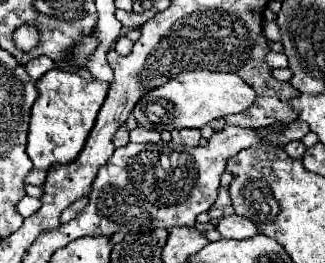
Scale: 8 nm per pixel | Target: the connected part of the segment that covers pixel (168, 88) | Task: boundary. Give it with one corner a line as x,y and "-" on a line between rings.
193,70
181,72
159,88
149,90
137,106
133,108
133,116
139,126
161,130
181,130
181,128
203,128
205,124
225,118
229,114
237,114
249,108
255,100
255,90
245,84
237,74
221,74
209,70

